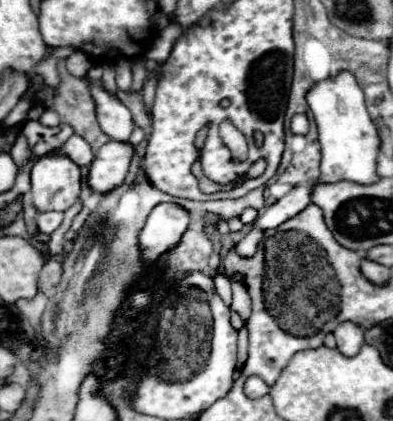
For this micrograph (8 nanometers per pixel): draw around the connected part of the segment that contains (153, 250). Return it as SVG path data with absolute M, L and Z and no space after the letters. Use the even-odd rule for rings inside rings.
M161 203L151 211L139 237L141 259L147 263L147 269L153 269L157 257L177 245L187 223L189 213L175 203Z

